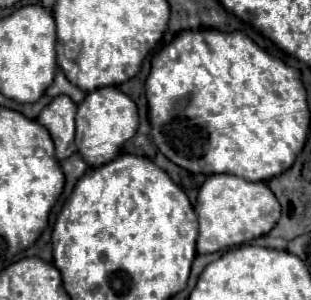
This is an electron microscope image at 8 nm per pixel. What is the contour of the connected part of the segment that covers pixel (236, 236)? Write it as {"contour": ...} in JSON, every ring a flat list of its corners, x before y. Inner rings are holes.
{"contour":[[209,175,199,189,195,213,199,219,197,253,215,253,269,233,279,219,279,201,261,181,253,183,237,175]]}

